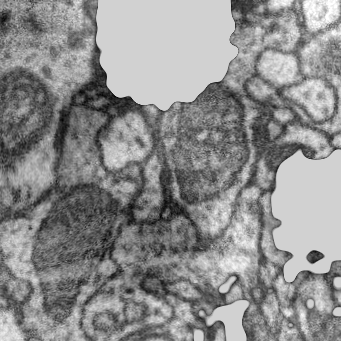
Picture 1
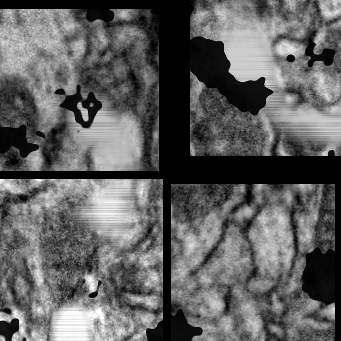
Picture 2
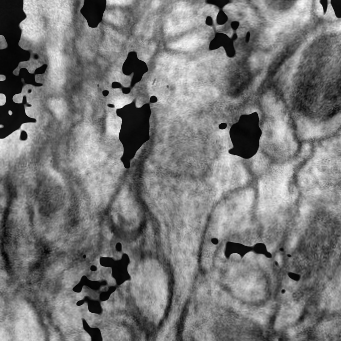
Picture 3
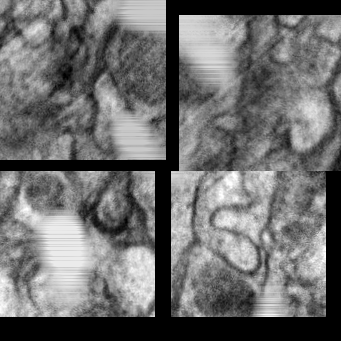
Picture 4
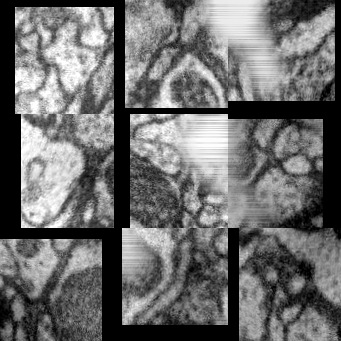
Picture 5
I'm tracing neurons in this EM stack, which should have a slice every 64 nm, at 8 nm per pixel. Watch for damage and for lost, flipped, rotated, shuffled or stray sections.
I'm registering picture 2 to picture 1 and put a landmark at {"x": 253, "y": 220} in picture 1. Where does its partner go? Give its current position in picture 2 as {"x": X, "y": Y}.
{"x": 250, "y": 238}

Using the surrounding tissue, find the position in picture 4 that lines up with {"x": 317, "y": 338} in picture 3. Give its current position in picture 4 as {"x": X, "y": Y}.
{"x": 300, "y": 302}

